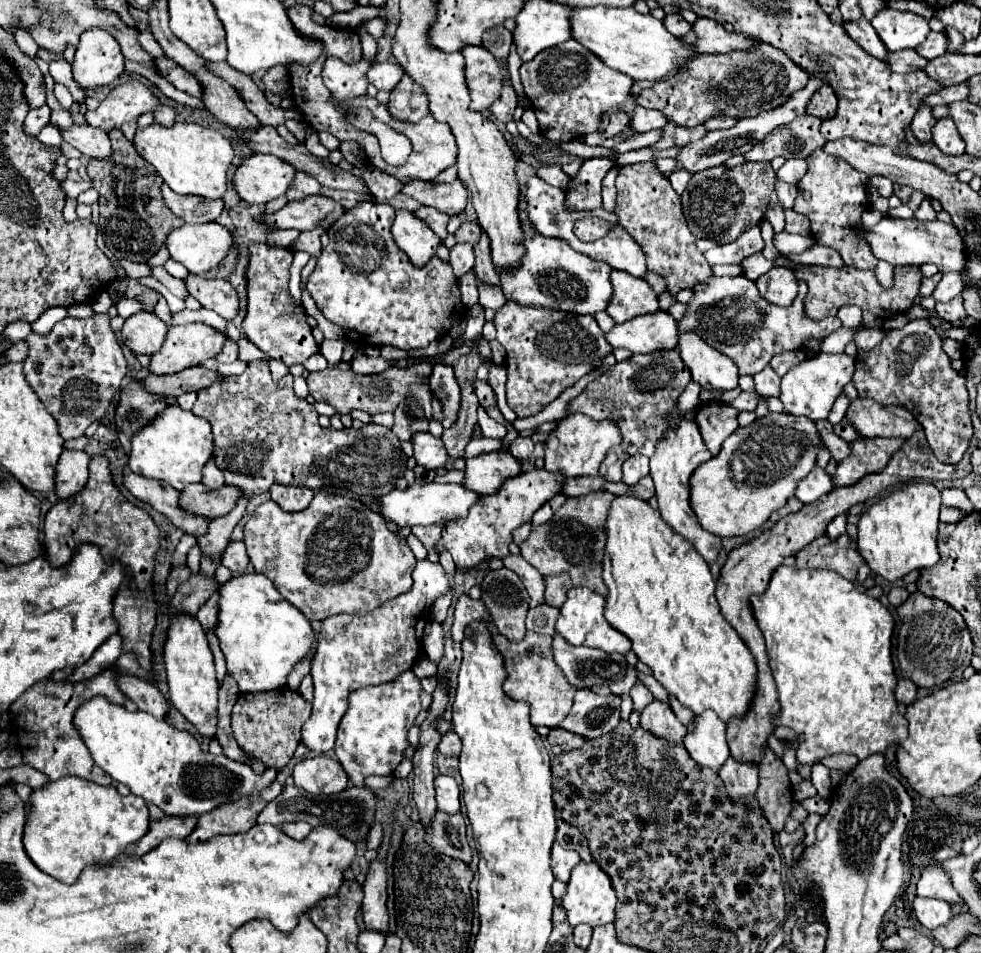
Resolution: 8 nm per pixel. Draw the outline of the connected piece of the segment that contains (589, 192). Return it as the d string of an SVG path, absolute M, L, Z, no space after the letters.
M590 158L580 172L568 182L566 208L568 210L596 210L602 206L602 178L614 166L612 158Z

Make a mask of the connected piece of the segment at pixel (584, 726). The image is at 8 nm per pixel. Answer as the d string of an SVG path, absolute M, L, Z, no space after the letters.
M588 688L576 692L574 708L570 716L560 724L560 728L568 732L576 732L588 738L598 738L602 734L612 732L620 724L620 698L600 696Z

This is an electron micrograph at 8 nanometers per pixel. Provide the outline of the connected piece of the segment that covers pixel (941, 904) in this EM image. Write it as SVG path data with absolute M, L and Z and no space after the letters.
M914 898L914 912L920 924L928 930L936 930L948 924L956 914L952 912L950 902L946 900L930 900L930 898Z

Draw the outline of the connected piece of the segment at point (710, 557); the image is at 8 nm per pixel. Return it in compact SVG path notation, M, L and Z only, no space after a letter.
M682 418L678 428L666 432L666 438L658 442L658 452L650 458L650 476L654 478L656 496L658 496L658 510L664 518L664 522L674 532L678 532L684 540L688 540L704 556L704 560L708 564L714 564L718 560L718 554L722 552L722 538L712 532L706 532L700 526L700 522L696 520L696 514L690 506L690 476L694 474L694 470L702 462L706 462L710 458L712 458L712 454L704 446L696 422L686 422Z

